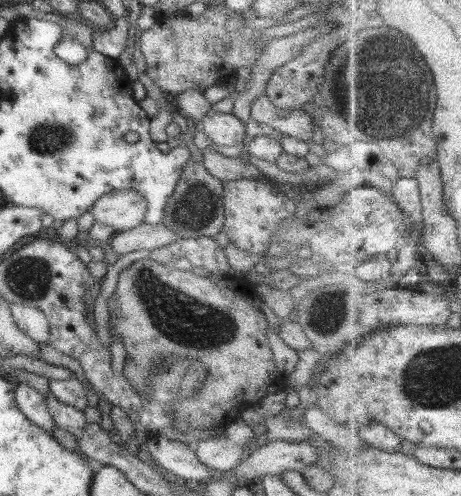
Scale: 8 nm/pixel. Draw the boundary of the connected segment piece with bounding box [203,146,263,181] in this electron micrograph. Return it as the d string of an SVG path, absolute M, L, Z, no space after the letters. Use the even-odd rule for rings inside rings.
M210 146L203 150L203 157L204 166L208 169L208 172L220 180L263 179L261 171L254 164L241 159L240 156L228 157Z

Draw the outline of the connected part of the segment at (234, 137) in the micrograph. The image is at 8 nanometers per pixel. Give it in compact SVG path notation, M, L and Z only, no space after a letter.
M210 110L200 120L196 129L202 130L212 140L212 144L234 146L242 144L246 134L246 124L234 113L224 113Z

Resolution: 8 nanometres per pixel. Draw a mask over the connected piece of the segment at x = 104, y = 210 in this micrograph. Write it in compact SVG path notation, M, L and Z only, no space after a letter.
M114 190L98 200L89 208L96 223L104 224L114 232L120 233L141 225L148 212L148 202L136 190Z

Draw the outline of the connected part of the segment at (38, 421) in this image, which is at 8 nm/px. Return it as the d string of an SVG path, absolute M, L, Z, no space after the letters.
M26 383L15 388L17 407L40 428L53 433L55 420L52 418L45 396Z

